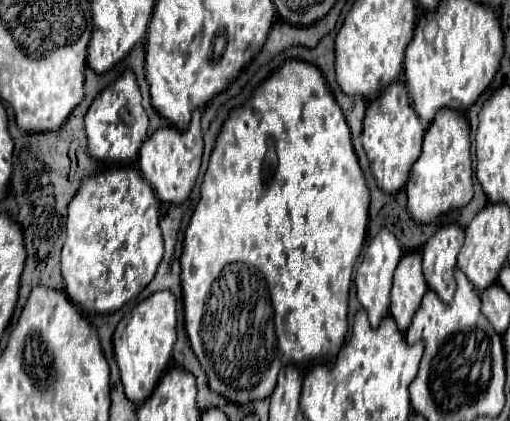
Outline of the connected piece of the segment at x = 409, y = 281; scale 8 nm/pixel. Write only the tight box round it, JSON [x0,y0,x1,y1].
[390,253,428,333]

